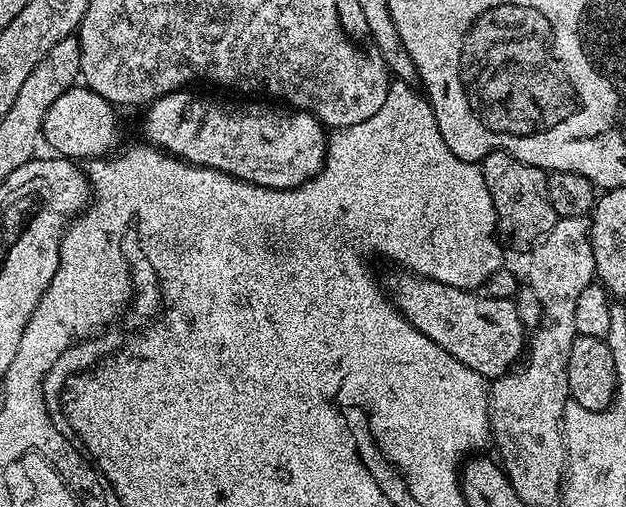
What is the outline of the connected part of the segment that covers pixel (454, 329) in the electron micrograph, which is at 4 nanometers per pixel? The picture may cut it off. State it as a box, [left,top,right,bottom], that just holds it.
[384,273,528,381]

